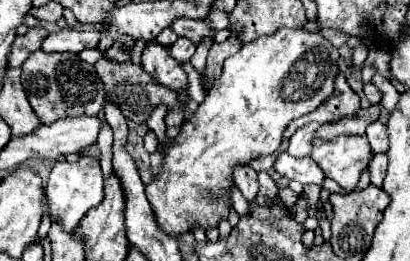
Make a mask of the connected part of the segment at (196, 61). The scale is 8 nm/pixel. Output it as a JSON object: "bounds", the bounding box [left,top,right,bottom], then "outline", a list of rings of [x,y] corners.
{"bounds":[191,37,211,73],"outline":[[[205,37],[199,45],[197,45],[197,51],[195,51],[195,55],[191,57],[191,63],[193,63],[193,67],[201,73],[203,69],[205,69],[205,57],[207,57],[207,51],[209,51],[209,47],[211,47],[211,39],[209,37]]]}

